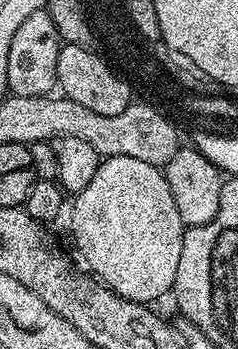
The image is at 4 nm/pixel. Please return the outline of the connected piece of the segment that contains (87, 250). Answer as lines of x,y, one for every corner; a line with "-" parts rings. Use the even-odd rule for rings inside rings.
108,156
99,163
92,182
84,186
74,197
74,209
70,212
70,228
74,231
74,244
86,259
89,271
106,287
126,300
149,305
169,293
176,282
176,266
180,266
180,246
184,225
180,210
176,210
176,198
168,190
166,173
157,164
140,162
140,158

